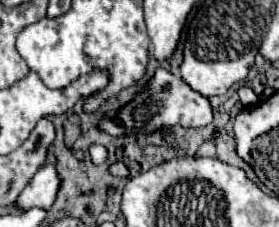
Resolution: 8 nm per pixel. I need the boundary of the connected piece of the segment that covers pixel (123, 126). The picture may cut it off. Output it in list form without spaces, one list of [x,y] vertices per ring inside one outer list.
[[[157,67],[151,81],[137,93],[133,101],[129,101],[121,111],[113,117],[101,117],[97,123],[97,129],[111,135],[111,137],[121,137],[121,135],[131,135],[131,133],[153,133],[163,127],[203,127],[213,121],[213,109],[207,101],[207,97],[199,95],[193,91],[183,79],[173,75],[171,71]]]

